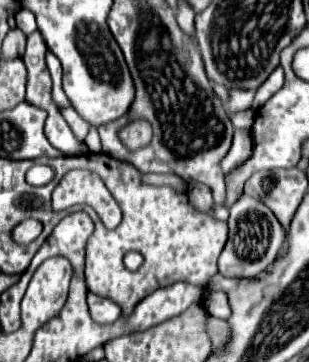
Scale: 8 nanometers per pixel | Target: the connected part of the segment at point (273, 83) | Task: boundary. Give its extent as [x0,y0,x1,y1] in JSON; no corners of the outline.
[252,66,284,112]

